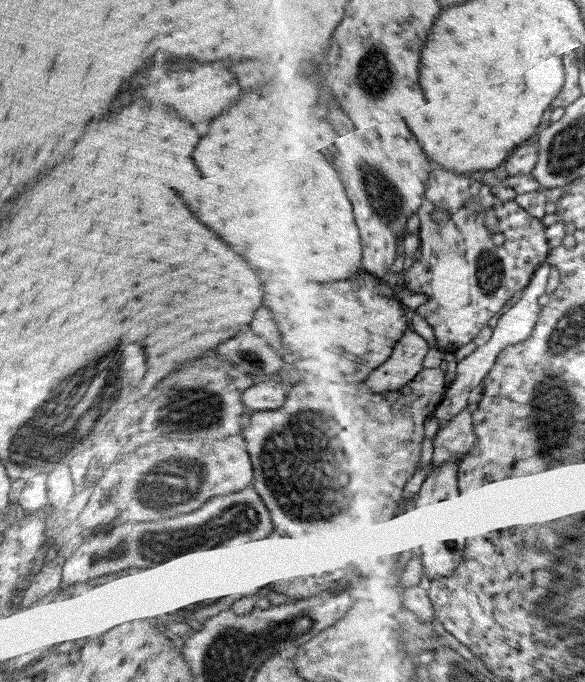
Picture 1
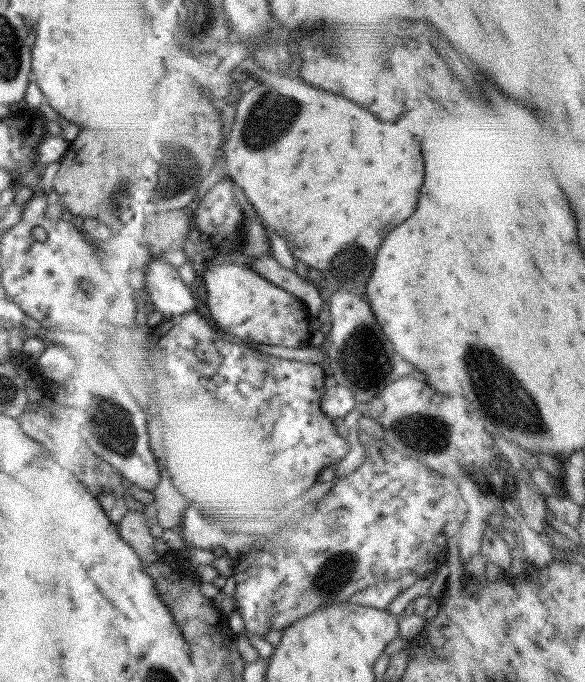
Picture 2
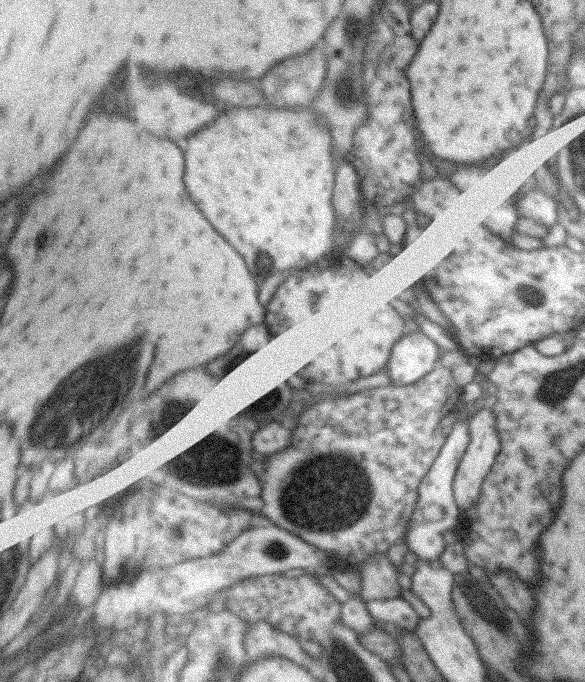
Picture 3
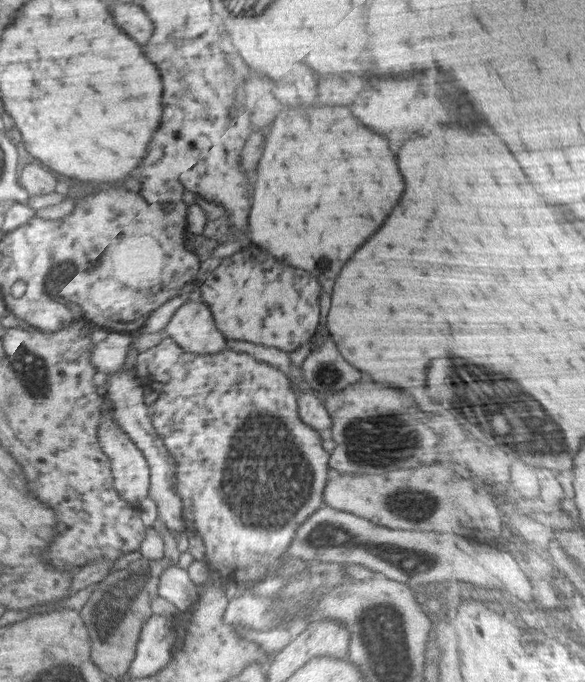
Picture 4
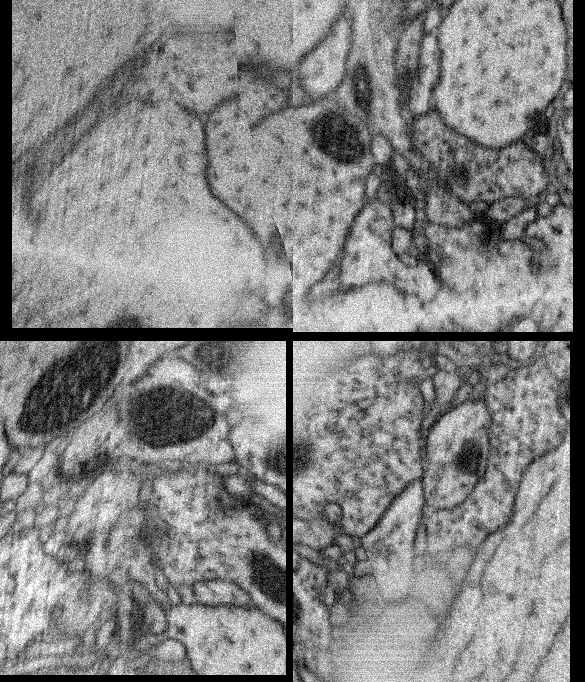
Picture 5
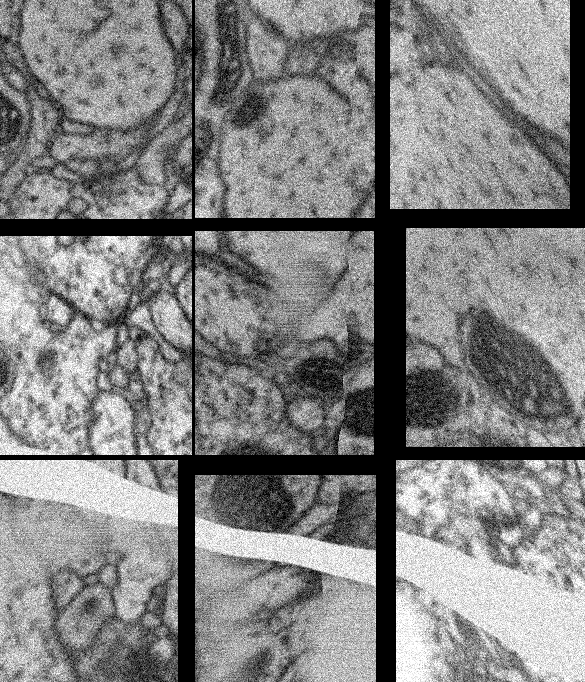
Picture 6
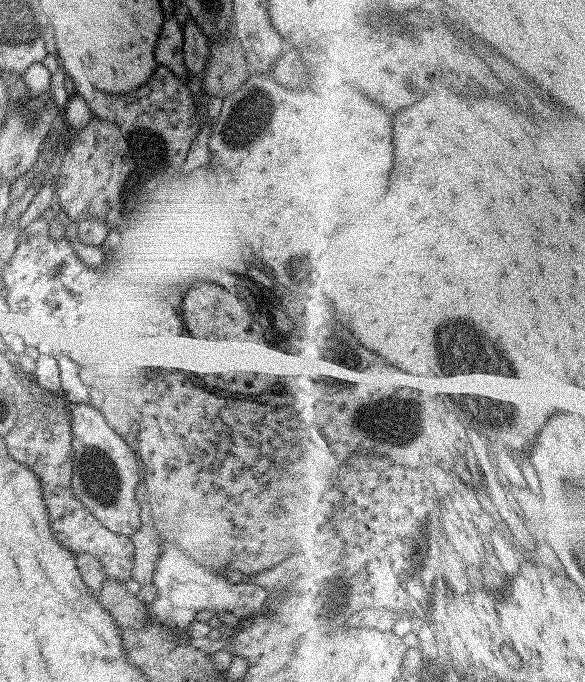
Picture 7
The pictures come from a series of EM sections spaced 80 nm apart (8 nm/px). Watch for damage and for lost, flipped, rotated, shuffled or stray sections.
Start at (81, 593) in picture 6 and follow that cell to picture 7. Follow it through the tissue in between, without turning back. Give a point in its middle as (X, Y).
(126, 609)

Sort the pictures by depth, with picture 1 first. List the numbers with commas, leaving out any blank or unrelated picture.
1, 4, 3, 6, 5, 7, 2

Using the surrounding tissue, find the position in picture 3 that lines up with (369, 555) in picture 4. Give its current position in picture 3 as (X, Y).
(231, 580)

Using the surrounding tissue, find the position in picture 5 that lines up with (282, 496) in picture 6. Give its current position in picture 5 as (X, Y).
(268, 451)

